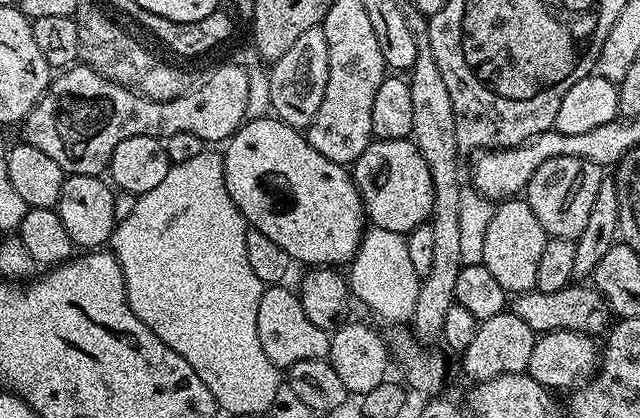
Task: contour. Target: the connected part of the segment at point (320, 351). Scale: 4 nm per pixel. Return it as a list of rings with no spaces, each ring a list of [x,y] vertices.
[[[282,284],[263,287],[260,310],[256,310],[256,334],[260,334],[260,346],[279,370],[305,360],[325,360],[330,355],[331,333],[320,330],[320,326],[309,320],[308,314],[304,314],[301,295],[286,287]]]

